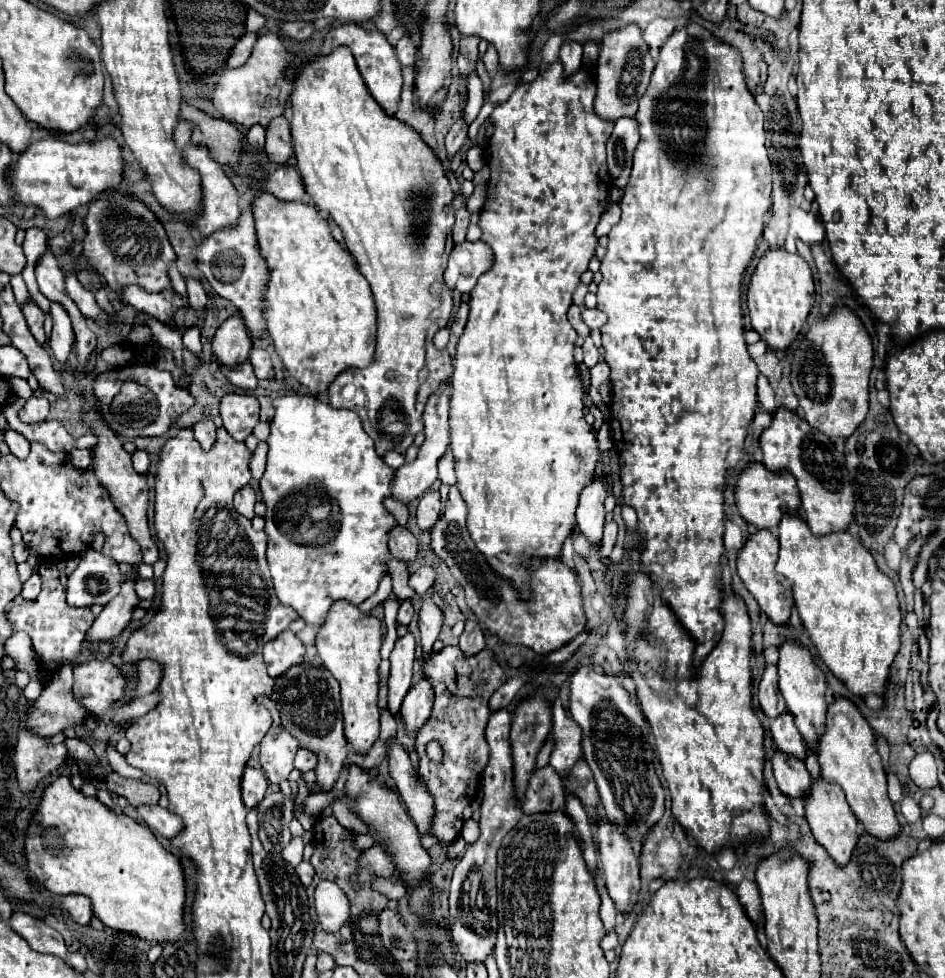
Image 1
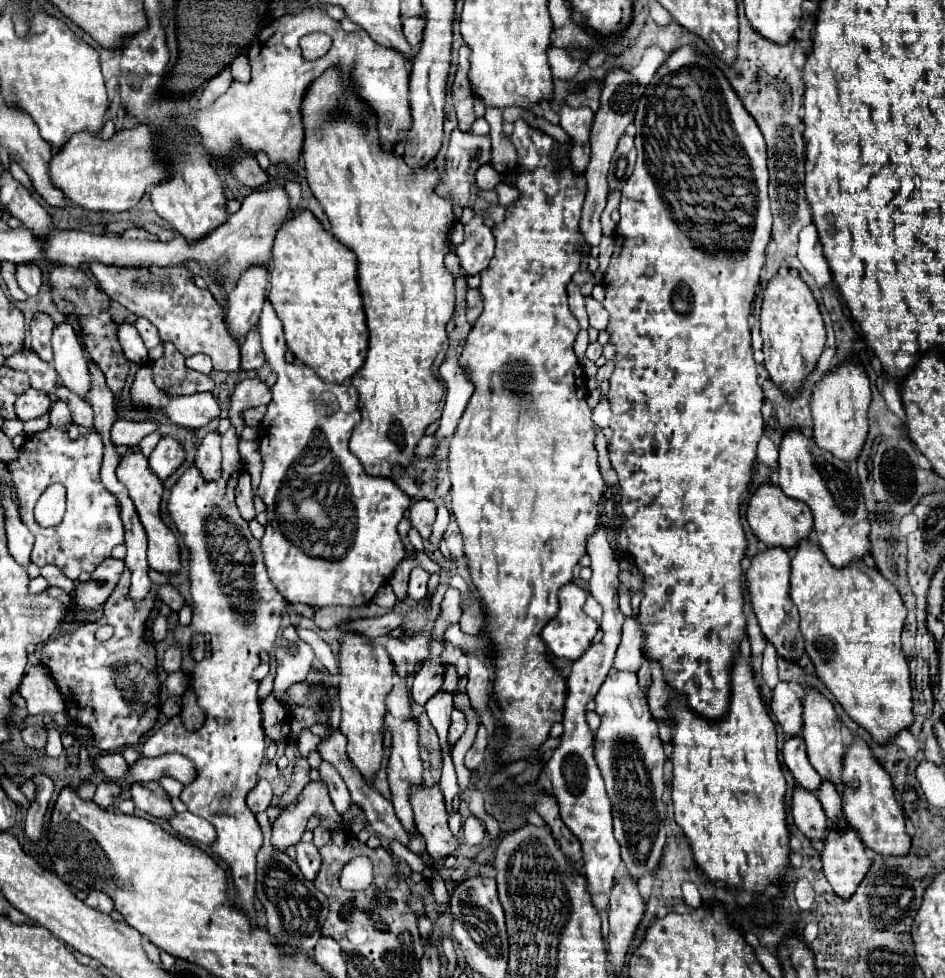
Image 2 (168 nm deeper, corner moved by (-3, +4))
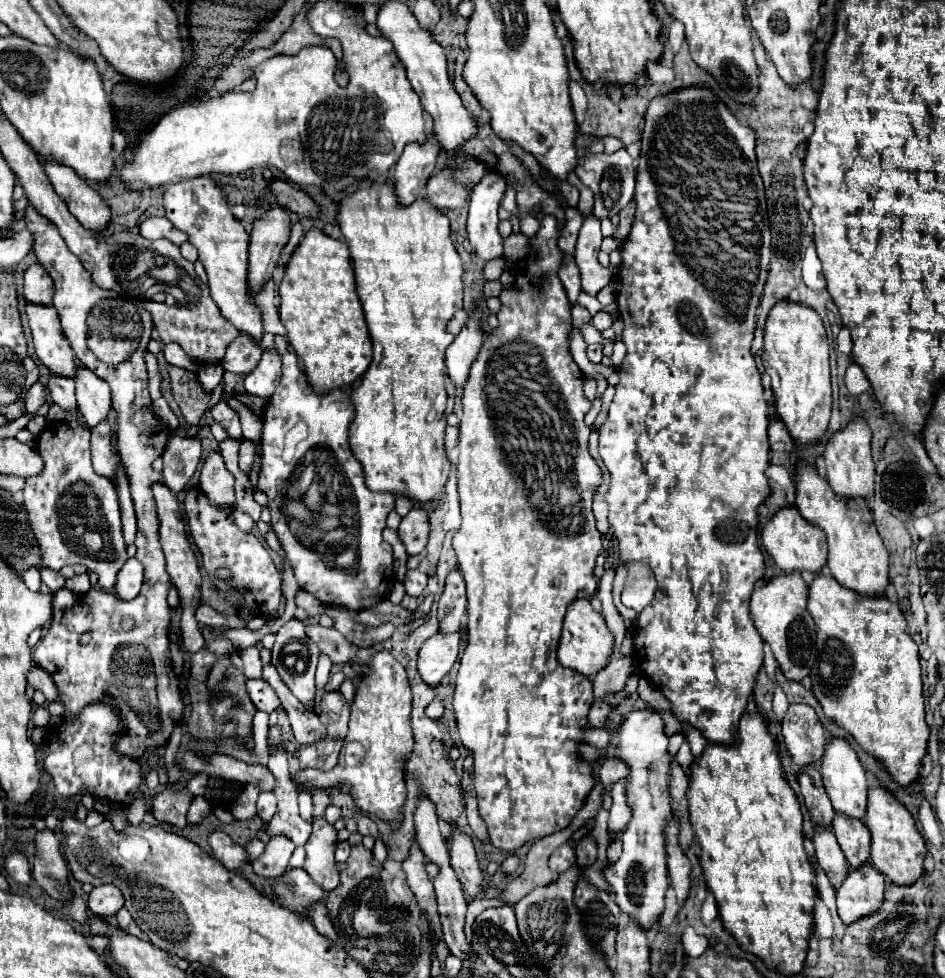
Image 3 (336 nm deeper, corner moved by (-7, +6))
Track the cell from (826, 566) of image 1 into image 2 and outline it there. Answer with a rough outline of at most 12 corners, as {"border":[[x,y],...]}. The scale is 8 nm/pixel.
{"border":[[799,540],[817,676],[887,742],[913,722],[907,610],[877,568]]}

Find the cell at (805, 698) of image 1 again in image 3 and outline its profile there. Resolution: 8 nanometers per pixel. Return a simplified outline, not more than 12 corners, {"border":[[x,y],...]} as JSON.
{"border":[[831,738],[819,768],[835,812],[863,820],[869,782],[855,750]]}

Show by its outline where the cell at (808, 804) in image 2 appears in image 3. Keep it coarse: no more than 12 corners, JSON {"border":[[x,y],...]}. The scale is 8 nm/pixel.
{"border":[[817,828],[817,864],[837,890],[847,878],[845,862],[835,834]]}

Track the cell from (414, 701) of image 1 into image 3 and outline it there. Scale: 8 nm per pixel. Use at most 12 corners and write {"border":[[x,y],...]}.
{"border":[[461,632],[433,634],[419,650],[417,670],[437,686],[453,668]]}

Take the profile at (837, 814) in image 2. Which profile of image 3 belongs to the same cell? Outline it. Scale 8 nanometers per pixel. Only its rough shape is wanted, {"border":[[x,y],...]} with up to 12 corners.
{"border":[[835,814],[833,834],[851,868],[869,862],[863,822]]}

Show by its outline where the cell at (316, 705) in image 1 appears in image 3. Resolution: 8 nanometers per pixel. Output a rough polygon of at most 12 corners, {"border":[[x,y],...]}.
{"border":[[271,838],[253,870],[261,878],[281,876],[291,858],[293,842]]}

